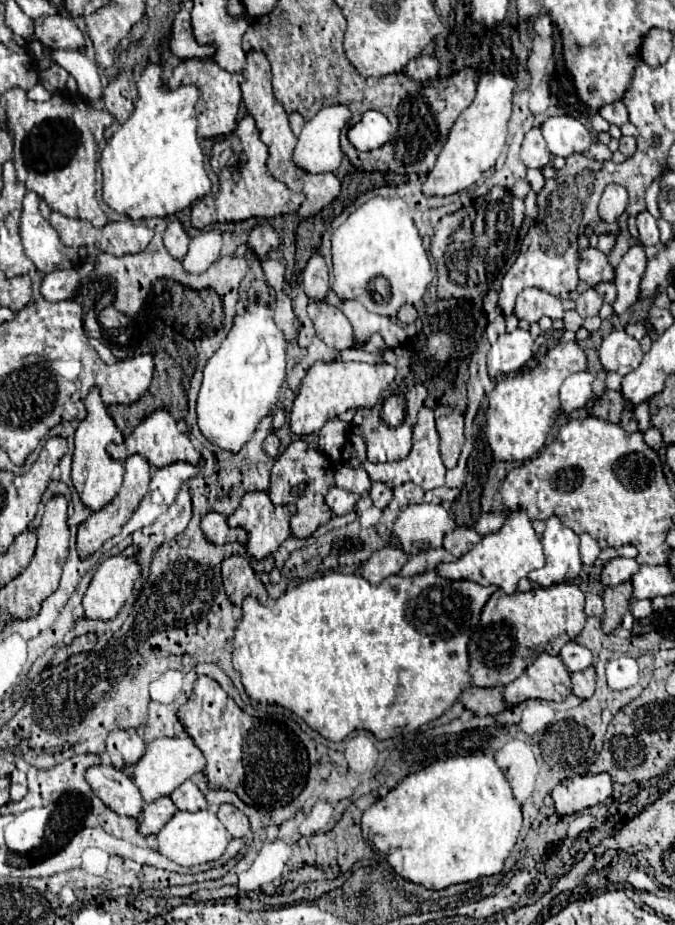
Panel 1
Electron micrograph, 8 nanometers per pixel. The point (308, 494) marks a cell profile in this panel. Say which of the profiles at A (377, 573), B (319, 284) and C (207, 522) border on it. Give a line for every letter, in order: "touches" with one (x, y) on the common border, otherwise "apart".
A: apart
B: apart
C: apart

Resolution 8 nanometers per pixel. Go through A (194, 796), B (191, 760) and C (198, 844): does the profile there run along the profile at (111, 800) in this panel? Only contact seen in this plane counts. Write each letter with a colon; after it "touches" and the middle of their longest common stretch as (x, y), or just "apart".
A: apart
B: touches (138, 789)
C: apart

